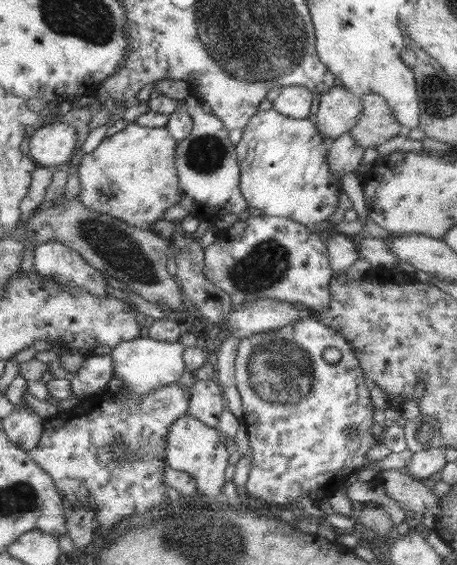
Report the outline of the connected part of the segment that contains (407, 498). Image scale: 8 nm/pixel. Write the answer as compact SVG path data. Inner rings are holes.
M387 469L381 471L379 477L383 479L383 487L389 497L395 499L406 510L413 510L419 514L439 514L441 499L435 491L427 488L421 480L415 479L401 469Z

